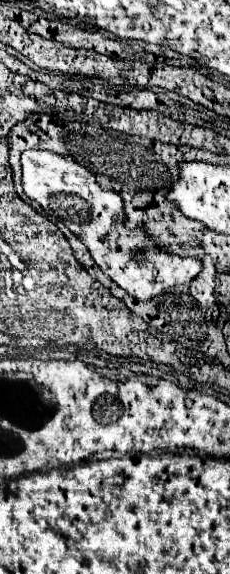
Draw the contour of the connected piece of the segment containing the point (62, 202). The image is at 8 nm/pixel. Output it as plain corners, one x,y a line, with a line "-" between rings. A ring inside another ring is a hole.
25,150
21,154
21,164
25,194
41,204
45,214
61,220
89,248
99,268
137,300
149,300
179,282
189,284
201,272
199,258
167,254
149,240
149,232
145,228
129,228
125,224
121,194
113,188
101,188
95,174
75,160
69,160
69,156
47,150
-
137,254
143,254
143,258
137,258

